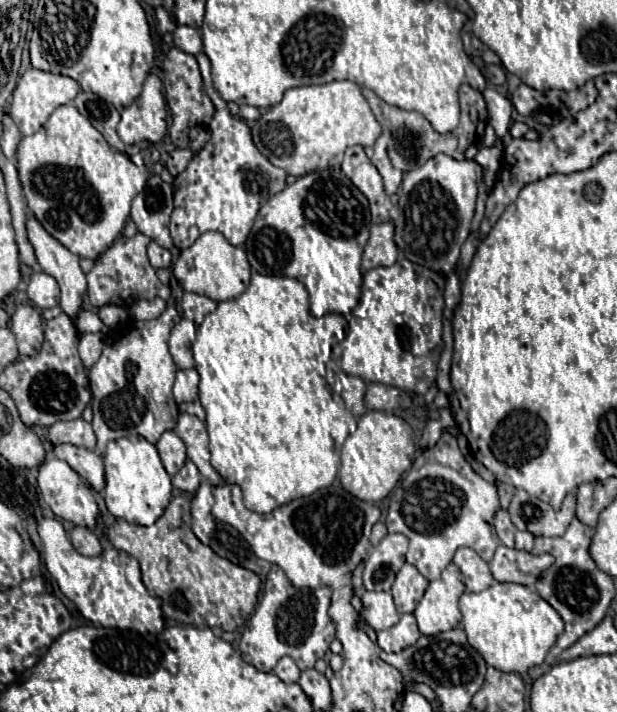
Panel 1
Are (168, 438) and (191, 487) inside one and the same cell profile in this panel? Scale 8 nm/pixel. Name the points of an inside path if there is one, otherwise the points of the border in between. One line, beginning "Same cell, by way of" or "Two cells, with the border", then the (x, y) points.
Two cells, with the border (172, 476), (175, 476), (177, 474), (177, 471), (180, 471), (181, 467), (183, 467), (183, 465), (186, 463), (186, 460), (188, 460)

